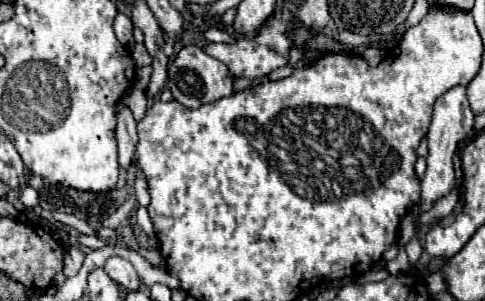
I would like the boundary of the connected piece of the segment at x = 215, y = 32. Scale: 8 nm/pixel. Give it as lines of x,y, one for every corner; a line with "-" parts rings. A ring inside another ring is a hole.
209,28
203,35
207,40
215,43
234,43
234,41
236,41
236,39
229,36
226,31
218,28

